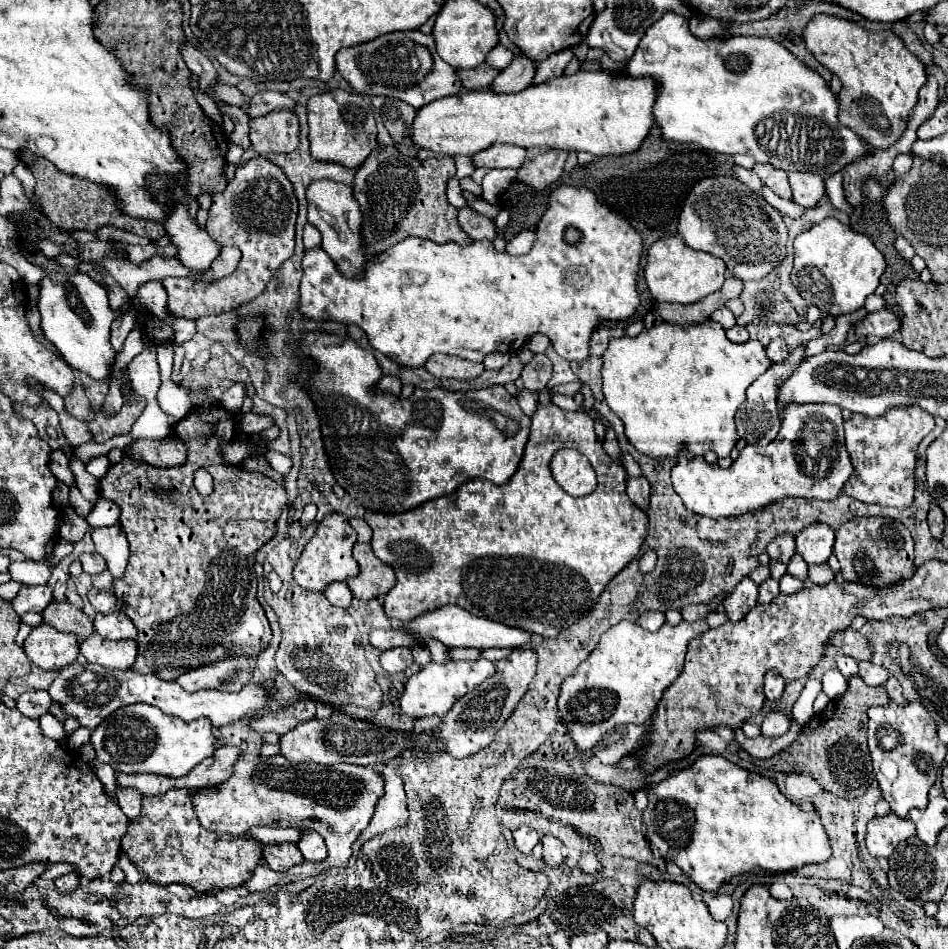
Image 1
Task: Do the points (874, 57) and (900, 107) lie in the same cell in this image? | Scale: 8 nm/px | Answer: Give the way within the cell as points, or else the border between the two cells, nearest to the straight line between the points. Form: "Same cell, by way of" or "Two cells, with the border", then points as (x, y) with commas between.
Same cell, by way of (889, 106)

